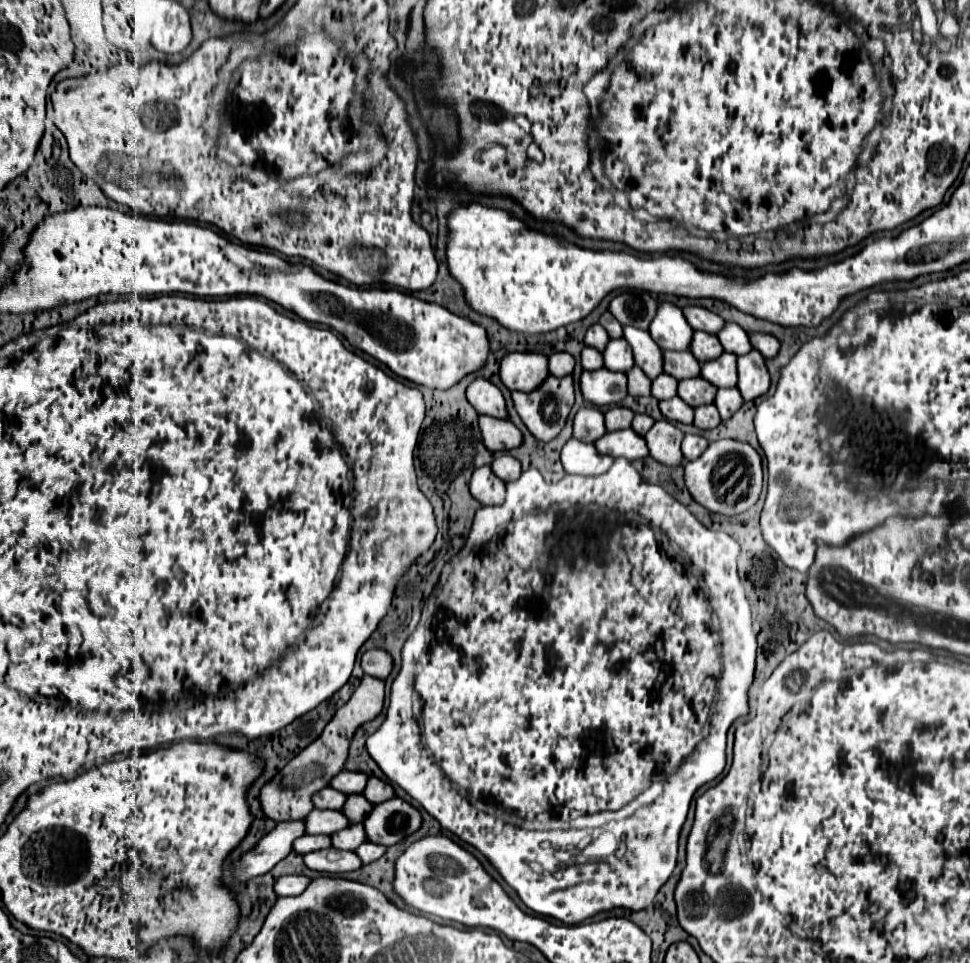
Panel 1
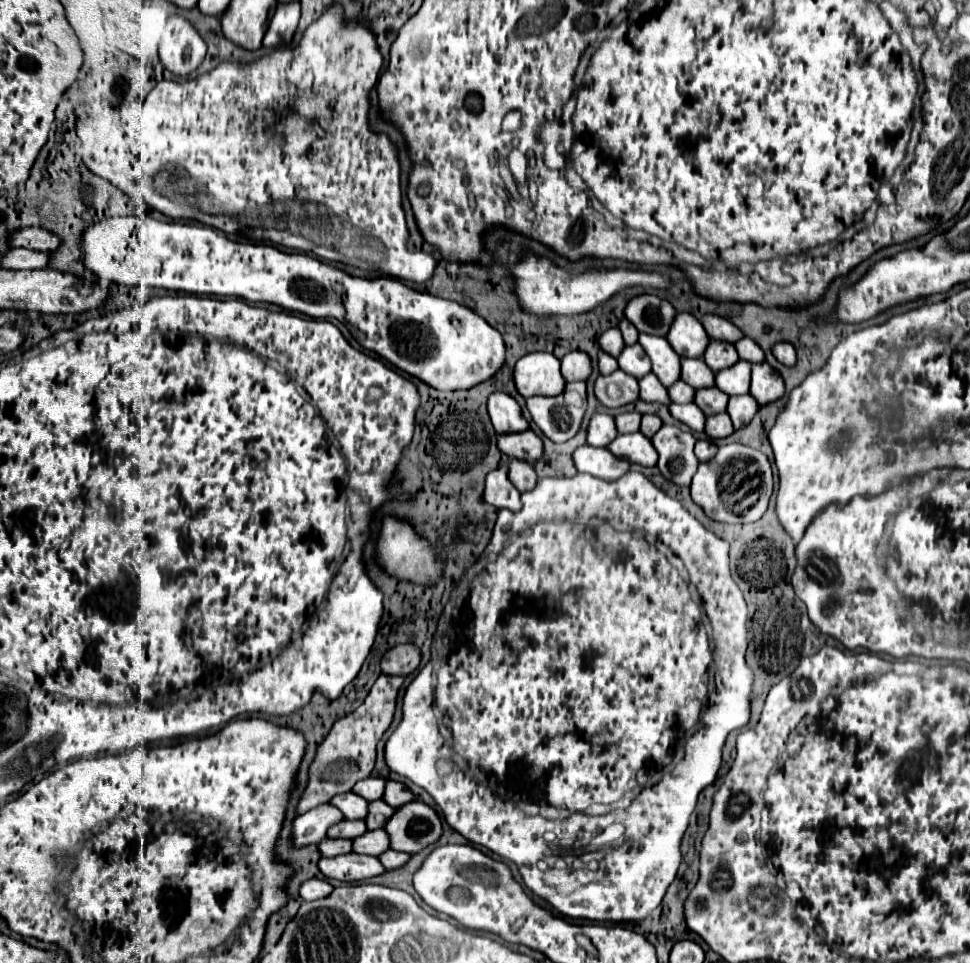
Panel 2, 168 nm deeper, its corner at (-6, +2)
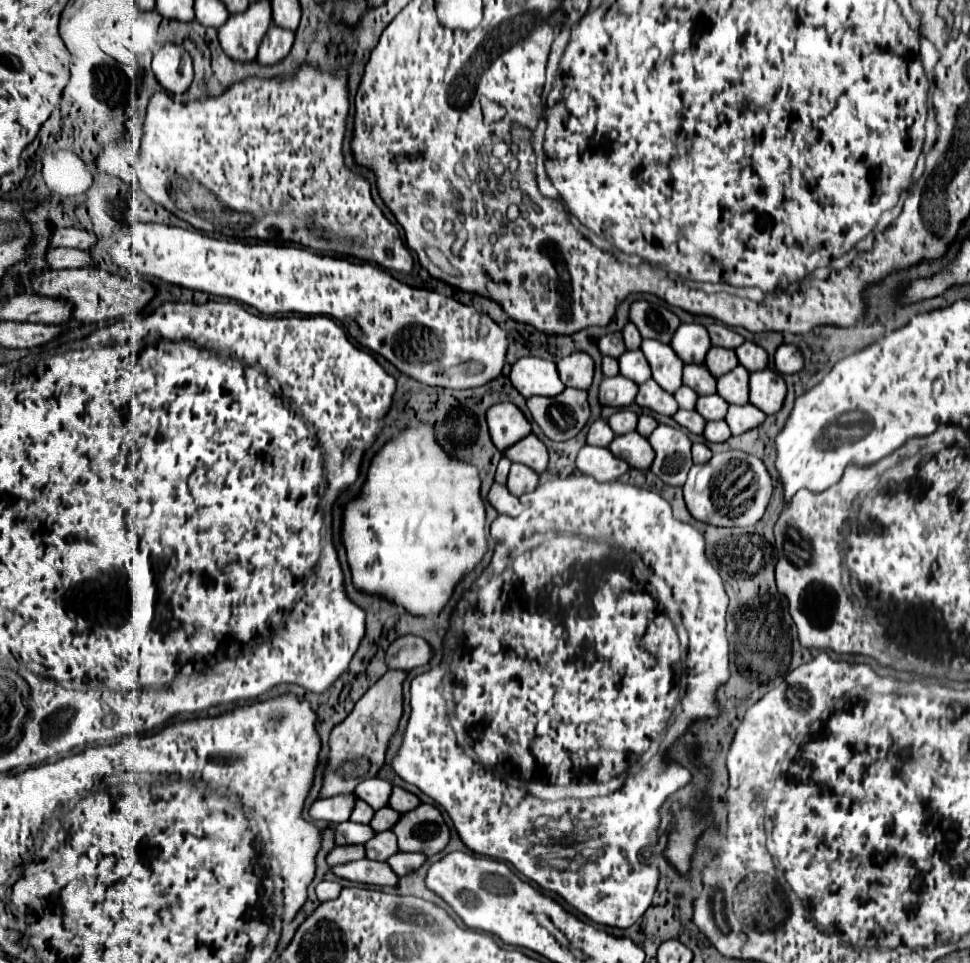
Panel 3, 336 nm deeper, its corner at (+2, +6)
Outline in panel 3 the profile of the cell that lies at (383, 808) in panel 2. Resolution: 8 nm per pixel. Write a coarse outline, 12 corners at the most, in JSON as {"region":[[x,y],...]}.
{"region":[[390,806],[376,810],[370,826],[376,832],[390,830],[400,814]]}

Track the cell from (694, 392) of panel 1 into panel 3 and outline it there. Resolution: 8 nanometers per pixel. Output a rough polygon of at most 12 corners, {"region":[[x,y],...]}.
{"region":[[718,394],[700,396],[696,412],[704,420],[724,420],[728,402]]}

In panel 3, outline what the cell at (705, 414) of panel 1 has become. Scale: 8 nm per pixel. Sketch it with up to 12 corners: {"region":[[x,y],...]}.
{"region":[[706,422],[704,438],[708,442],[724,442],[730,436],[728,424]]}

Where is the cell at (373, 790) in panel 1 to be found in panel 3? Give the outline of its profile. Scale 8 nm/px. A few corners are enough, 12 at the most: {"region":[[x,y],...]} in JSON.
{"region":[[392,788],[388,806],[408,812],[420,804],[404,788]]}

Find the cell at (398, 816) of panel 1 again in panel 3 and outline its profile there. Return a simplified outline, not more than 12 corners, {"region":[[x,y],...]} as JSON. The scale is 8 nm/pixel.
{"region":[[432,804],[400,814],[392,832],[402,852],[438,854],[450,840]]}

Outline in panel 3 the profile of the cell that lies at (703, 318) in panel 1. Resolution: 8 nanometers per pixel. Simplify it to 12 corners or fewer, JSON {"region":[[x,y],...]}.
{"region":[[720,322],[708,324],[712,346],[738,348],[740,334]]}

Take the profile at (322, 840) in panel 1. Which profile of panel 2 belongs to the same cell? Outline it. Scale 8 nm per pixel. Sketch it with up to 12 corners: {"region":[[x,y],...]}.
{"region":[[330,840],[318,844],[322,856],[332,858],[352,852],[352,840]]}

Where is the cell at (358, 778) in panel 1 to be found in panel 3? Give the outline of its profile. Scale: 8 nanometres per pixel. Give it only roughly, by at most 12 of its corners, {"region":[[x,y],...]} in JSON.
{"region":[[368,778],[354,794],[374,810],[388,804],[392,784]]}

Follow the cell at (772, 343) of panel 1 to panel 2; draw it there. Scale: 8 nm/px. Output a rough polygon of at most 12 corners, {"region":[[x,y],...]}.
{"region":[[788,342],[774,346],[774,356],[784,366],[796,364],[796,350]]}

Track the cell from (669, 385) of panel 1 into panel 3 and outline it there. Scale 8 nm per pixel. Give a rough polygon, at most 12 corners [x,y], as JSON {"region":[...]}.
{"region":[[680,386],[674,398],[684,410],[694,410],[698,394]]}

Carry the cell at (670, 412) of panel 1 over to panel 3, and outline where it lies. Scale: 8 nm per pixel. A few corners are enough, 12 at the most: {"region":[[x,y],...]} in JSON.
{"region":[[678,410],[672,416],[692,434],[702,434],[706,420],[696,410]]}

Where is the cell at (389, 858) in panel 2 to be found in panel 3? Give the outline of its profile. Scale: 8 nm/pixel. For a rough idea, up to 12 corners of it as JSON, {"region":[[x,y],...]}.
{"region":[[396,852],[388,866],[404,876],[424,864],[424,854]]}

